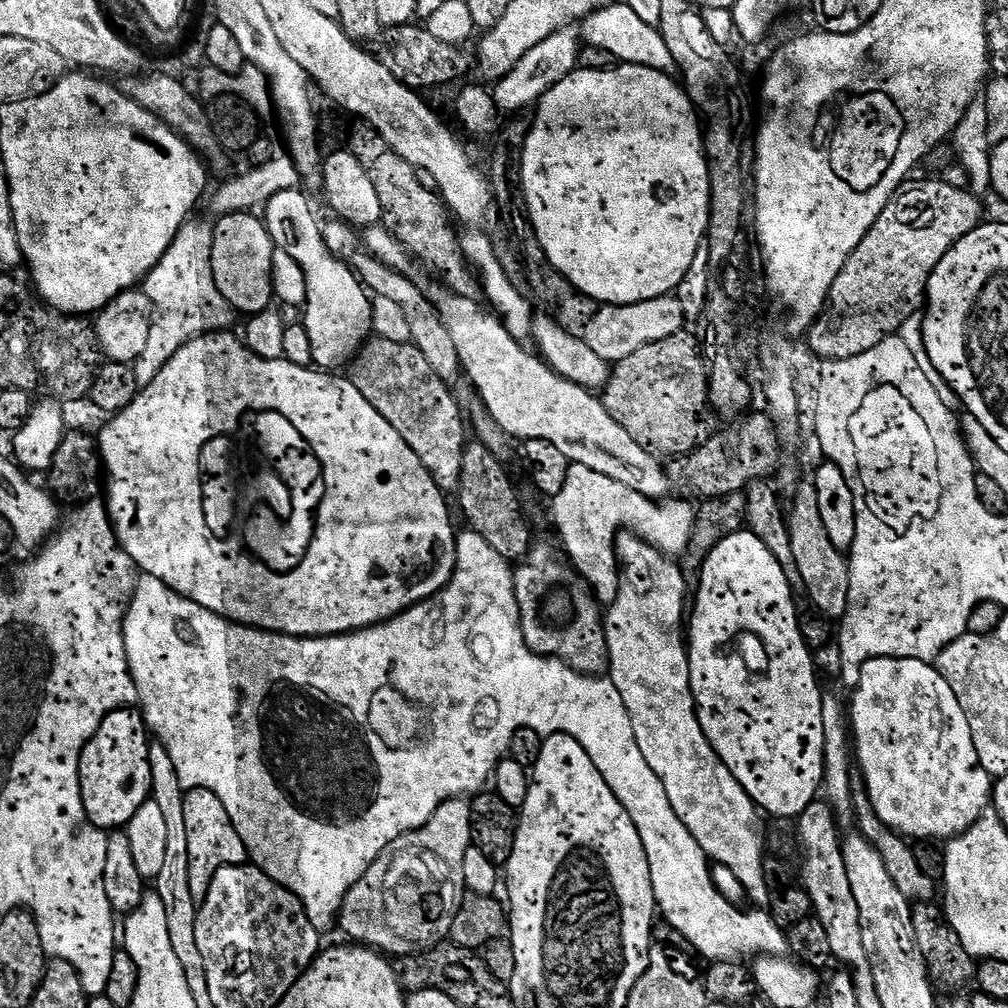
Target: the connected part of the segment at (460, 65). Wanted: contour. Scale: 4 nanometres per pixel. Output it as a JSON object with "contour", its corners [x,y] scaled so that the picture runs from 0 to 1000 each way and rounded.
{"contour":[[[413,22],[390,28],[384,35],[385,49],[379,53],[381,64],[404,87],[422,89],[438,85],[470,71],[475,64],[475,45],[468,40],[461,44],[438,42],[425,32],[424,27]]]}

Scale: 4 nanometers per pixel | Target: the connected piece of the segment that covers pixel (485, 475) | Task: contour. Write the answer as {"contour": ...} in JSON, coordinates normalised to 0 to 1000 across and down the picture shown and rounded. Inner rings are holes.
{"contour":[[[468,438],[461,443],[454,485],[456,504],[464,515],[463,523],[467,527],[478,530],[478,534],[482,534],[482,538],[486,538],[486,542],[498,550],[498,554],[505,558],[515,558],[524,551],[530,533],[516,513],[516,498],[496,458],[497,455],[478,439]]]}

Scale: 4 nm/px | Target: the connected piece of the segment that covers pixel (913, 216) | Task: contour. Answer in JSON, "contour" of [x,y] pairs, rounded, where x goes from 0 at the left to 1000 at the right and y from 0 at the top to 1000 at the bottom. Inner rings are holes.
{"contour":[[[908,179],[894,186],[885,195],[879,208],[871,212],[871,220],[863,224],[859,236],[851,240],[851,248],[841,254],[839,264],[835,264],[835,272],[827,276],[827,284],[823,284],[816,310],[800,330],[803,347],[813,353],[814,358],[851,355],[851,351],[867,347],[867,343],[871,343],[871,339],[880,333],[890,332],[897,320],[906,316],[912,306],[914,309],[918,305],[923,272],[927,272],[931,260],[935,260],[937,253],[951,238],[958,236],[958,232],[971,226],[977,217],[976,210],[972,207],[973,195],[959,186],[947,187],[937,179]]]}

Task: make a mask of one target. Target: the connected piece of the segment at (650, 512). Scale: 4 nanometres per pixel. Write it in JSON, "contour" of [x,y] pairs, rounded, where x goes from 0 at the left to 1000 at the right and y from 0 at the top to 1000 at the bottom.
{"contour":[[[564,459],[562,478],[558,486],[547,493],[548,516],[552,519],[552,528],[560,539],[559,551],[563,553],[571,568],[583,578],[583,582],[590,594],[596,600],[602,601],[609,597],[615,580],[615,565],[611,555],[611,533],[622,526],[649,542],[664,554],[678,552],[681,542],[685,538],[685,530],[690,520],[691,505],[683,500],[679,494],[663,494],[658,499],[641,494],[633,490],[633,486],[625,486],[625,482],[617,482],[617,478],[609,478],[609,474],[601,474],[601,470],[593,470],[593,466],[585,466],[585,462]]]}

